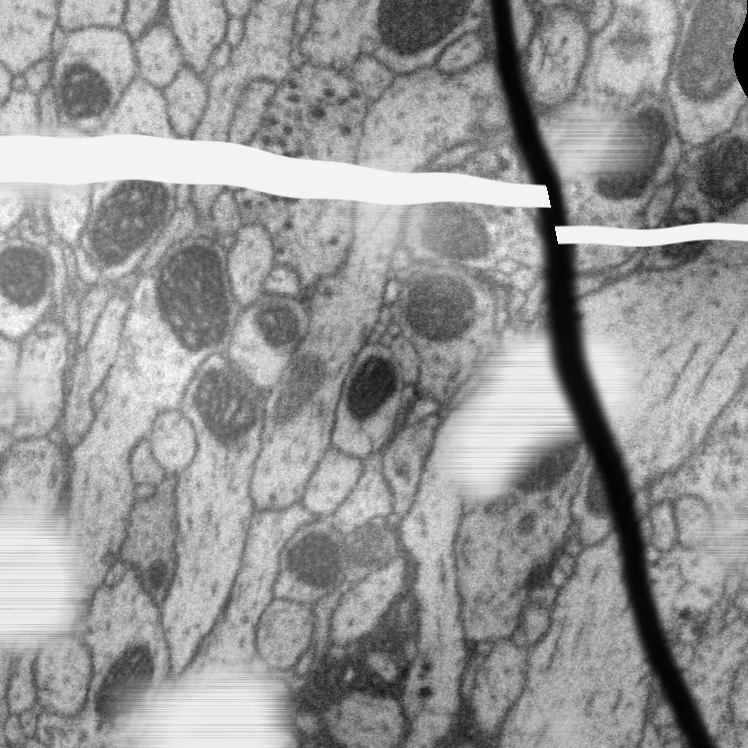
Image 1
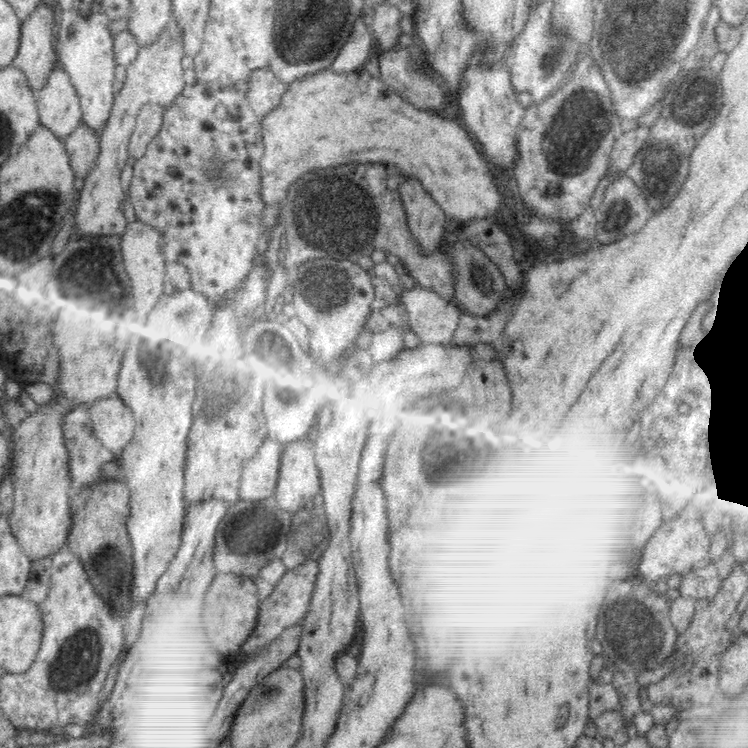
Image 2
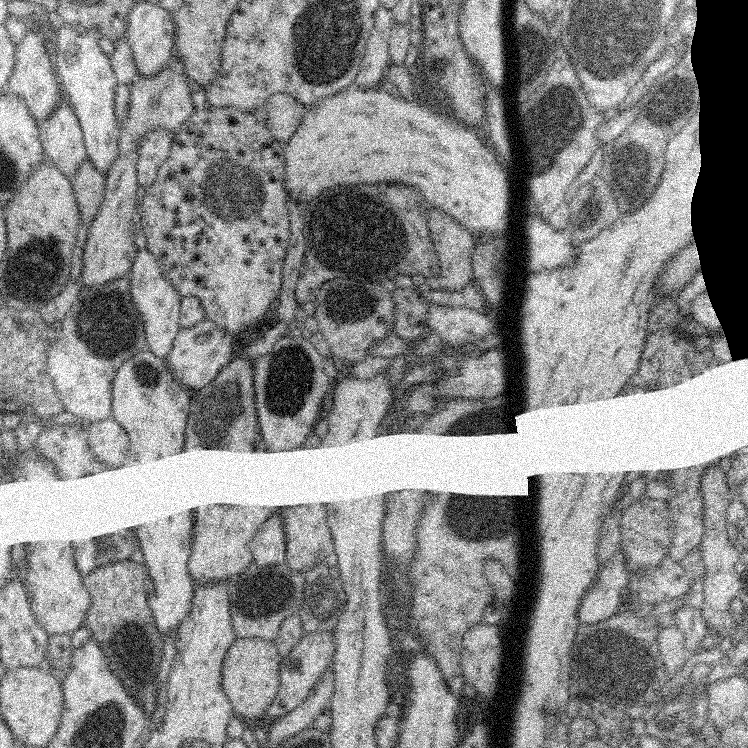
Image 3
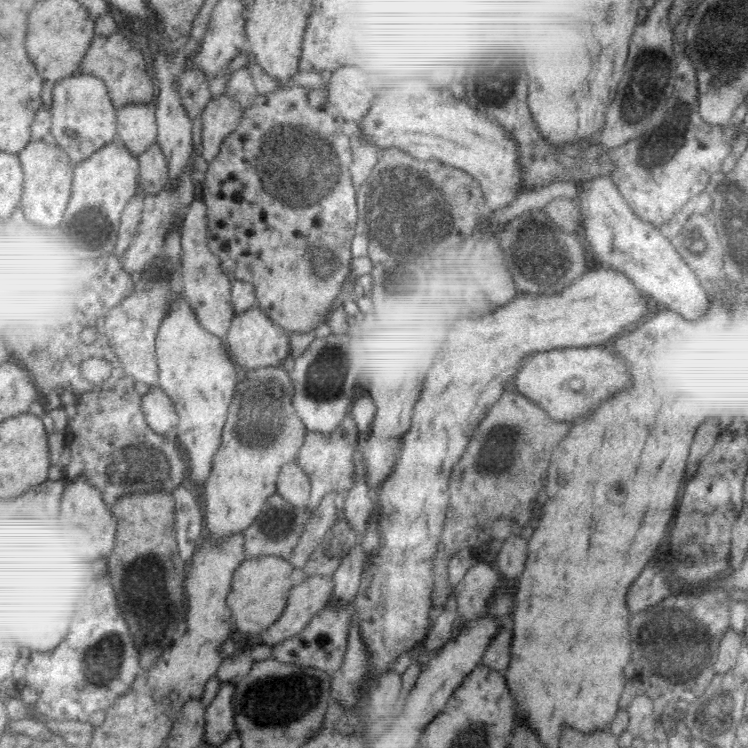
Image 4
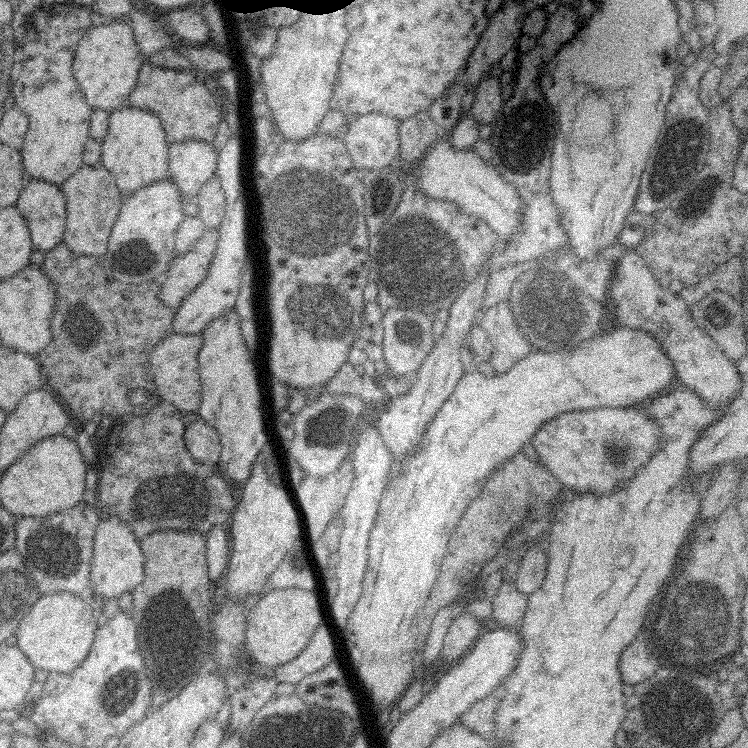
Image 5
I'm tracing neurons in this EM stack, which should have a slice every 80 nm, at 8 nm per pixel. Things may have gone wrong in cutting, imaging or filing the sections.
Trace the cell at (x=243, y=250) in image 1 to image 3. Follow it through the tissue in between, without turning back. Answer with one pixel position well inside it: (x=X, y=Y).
(x=153, y=295)

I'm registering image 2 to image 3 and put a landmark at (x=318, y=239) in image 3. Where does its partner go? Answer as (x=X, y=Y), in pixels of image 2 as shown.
(x=296, y=217)

